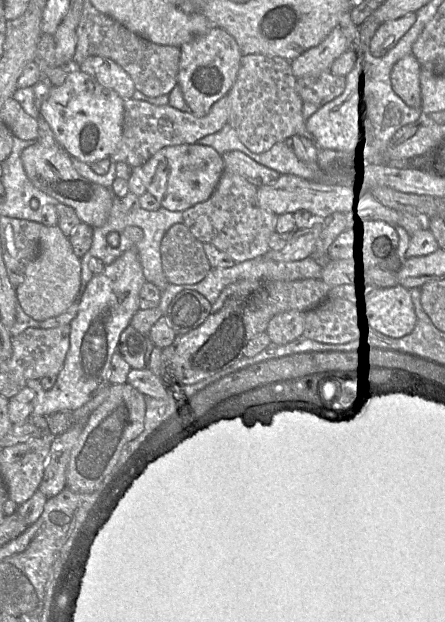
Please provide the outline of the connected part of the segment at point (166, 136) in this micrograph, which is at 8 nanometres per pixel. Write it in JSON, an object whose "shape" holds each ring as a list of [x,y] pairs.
{"shape":[[[227,96],[215,102],[203,117],[184,112],[167,105],[154,105],[143,100],[124,100],[123,132],[111,161],[125,162],[131,167],[141,167],[158,150],[165,146],[197,143],[199,139],[215,133],[228,123],[229,103]]]}

